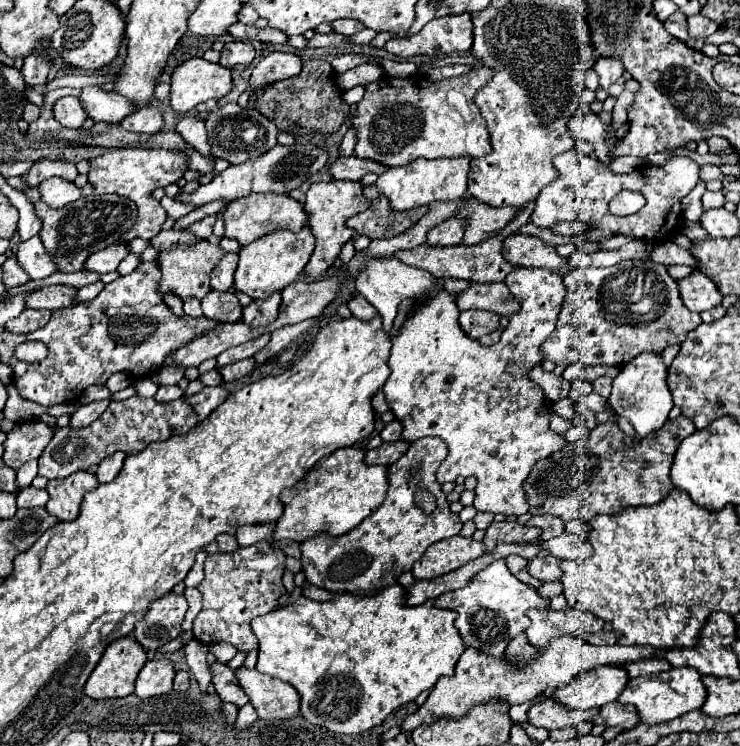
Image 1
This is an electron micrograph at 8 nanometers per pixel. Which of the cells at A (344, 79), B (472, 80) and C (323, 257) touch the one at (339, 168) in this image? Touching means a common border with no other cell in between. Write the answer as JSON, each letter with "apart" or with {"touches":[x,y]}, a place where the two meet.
{"A":"apart","B":{"touches":[371,159]},"C":{"touches":[346,179]}}

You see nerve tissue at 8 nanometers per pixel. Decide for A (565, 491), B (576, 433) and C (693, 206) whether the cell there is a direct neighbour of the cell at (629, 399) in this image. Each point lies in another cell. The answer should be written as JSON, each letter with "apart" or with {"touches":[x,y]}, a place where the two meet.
{"A":{"touches":[652,431]},"B":"apart","C":"apart"}

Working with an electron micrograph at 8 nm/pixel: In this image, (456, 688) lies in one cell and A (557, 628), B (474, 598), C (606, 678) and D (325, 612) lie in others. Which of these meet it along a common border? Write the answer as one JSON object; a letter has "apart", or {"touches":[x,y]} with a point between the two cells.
{"A":{"touches":[555,637]},"B":{"touches":[484,653]},"C":{"touches":[585,671]},"D":{"touches":[453,670]}}

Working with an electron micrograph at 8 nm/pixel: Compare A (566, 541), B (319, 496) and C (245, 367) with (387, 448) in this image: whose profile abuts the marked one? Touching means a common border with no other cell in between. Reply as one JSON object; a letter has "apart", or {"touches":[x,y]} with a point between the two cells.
{"A":"apart","B":{"touches":[373,464]},"C":"apart"}

